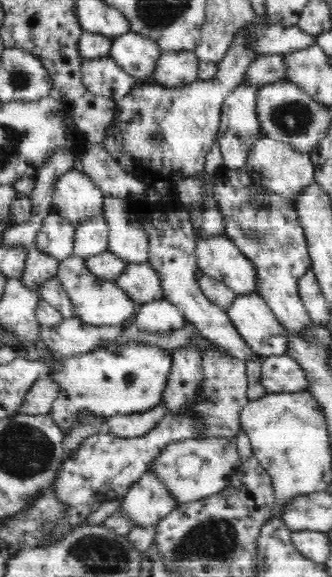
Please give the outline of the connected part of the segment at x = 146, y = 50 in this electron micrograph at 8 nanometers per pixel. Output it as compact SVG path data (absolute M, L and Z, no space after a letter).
M129 31L112 40L110 57L136 81L148 82L161 56L151 40Z

